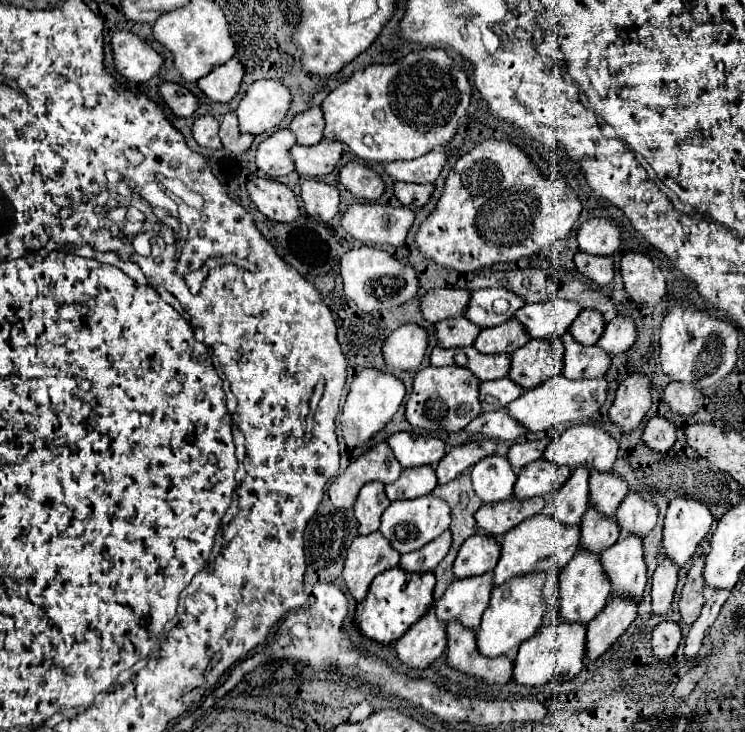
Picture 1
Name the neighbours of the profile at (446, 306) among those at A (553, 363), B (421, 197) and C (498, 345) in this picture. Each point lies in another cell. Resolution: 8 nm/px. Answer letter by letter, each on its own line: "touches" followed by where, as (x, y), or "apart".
A: apart
B: apart
C: apart

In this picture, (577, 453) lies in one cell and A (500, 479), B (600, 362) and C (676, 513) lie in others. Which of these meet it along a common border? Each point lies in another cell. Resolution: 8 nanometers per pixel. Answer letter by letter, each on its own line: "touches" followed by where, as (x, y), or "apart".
A: apart
B: apart
C: apart

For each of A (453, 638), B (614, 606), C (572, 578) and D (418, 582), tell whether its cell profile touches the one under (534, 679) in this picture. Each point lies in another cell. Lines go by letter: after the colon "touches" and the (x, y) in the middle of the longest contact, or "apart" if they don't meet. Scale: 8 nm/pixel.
A: touches (511, 670)
B: touches (584, 643)
C: touches (575, 623)
D: apart

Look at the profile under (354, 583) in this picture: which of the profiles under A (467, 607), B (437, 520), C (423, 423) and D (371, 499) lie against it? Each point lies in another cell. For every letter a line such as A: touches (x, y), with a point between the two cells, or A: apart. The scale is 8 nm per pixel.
A: apart
B: touches (388, 542)
C: apart
D: touches (368, 534)

